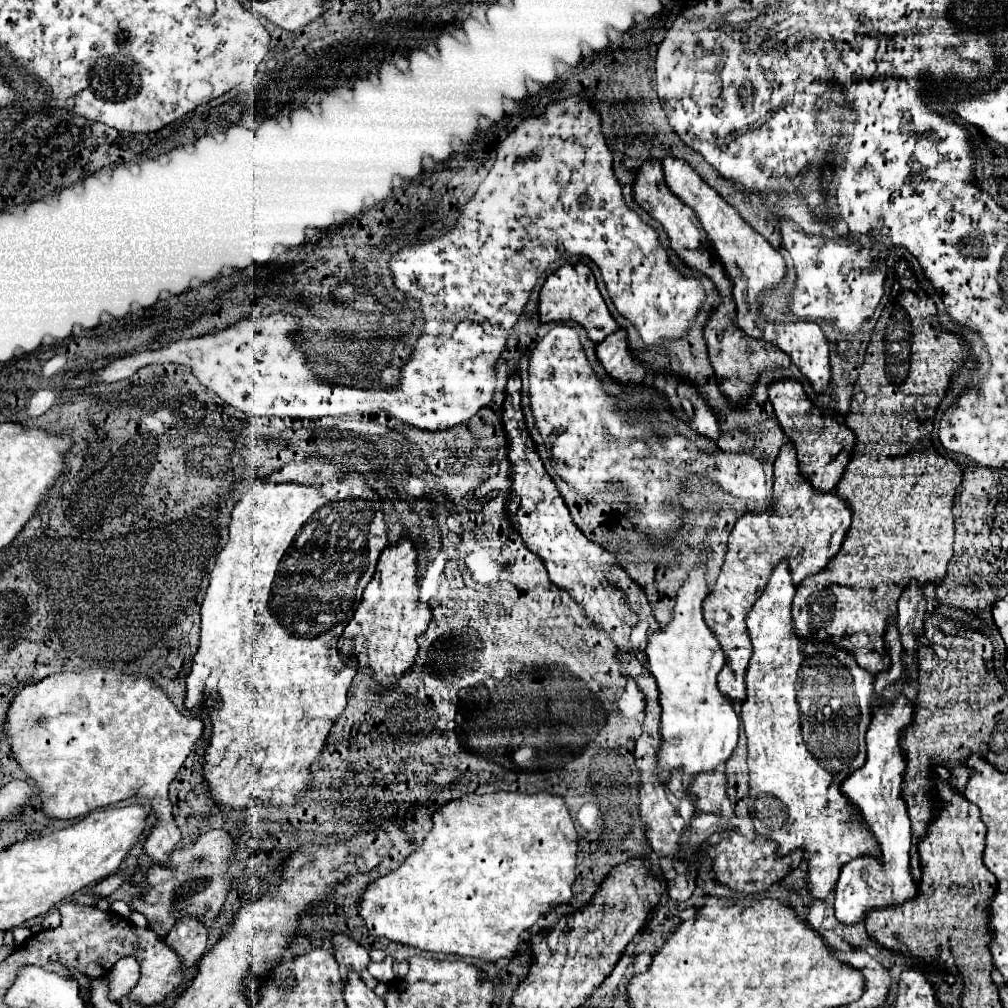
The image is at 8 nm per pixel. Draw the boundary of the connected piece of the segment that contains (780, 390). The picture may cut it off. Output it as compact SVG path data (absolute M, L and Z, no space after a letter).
M782 380L778 384L772 384L768 392L770 392L770 402L774 406L776 418L784 434L796 448L796 454L798 454L796 458L798 458L802 476L810 482L814 490L822 494L832 492L838 486L844 474L844 468L852 458L854 442L856 442L854 432L848 430L842 416L834 416L830 410L812 406L812 402L806 398L802 386L796 380Z

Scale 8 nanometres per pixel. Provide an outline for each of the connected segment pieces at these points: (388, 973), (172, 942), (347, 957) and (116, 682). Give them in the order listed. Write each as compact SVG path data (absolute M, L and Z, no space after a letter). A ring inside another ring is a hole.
M386 956L384 962L370 962L370 974L372 974L372 978L390 984L390 982L394 980L394 974L392 974L392 962L394 962L392 956Z
M182 918L166 934L164 944L178 954L184 968L192 968L206 952L206 936L208 936L208 930L204 922L196 918Z
M336 936L332 940L332 944L334 944L334 956L340 964L342 974L348 974L348 972L360 974L368 966L368 962L370 962L368 950L364 946L360 946L358 942L344 938L344 936Z
M92 668L92 670L84 670L84 672L66 672L66 674L56 674L56 676L50 676L50 678L44 678L44 680L42 680L42 682L38 682L38 684L32 684L32 686L26 686L26 688L24 688L24 690L22 690L22 692L18 692L18 696L16 696L16 698L14 698L14 700L12 700L12 706L10 706L10 710L8 710L8 714L6 714L6 722L4 722L4 736L6 736L6 740L8 740L8 746L10 746L10 750L12 750L12 756L14 756L14 758L16 758L16 762L18 762L18 764L20 764L20 768L22 768L22 772L24 772L24 774L26 774L26 776L28 776L28 778L32 778L32 780L34 780L34 782L36 782L36 786L38 786L38 794L40 794L40 806L42 806L42 812L44 812L44 814L46 814L46 816L48 816L48 818L58 818L58 820L72 820L72 818L78 818L78 816L86 816L86 814L90 814L90 812L94 812L94 810L96 810L96 808L104 808L104 806L108 806L108 804L116 804L116 802L120 802L120 800L126 800L126 798L146 798L146 800L148 800L148 802L150 802L150 806L152 806L152 810L154 810L154 814L156 814L156 822L154 822L154 828L152 828L152 830L150 830L150 834L148 834L148 838L146 838L146 842L144 842L144 852L146 852L146 854L148 854L148 856L150 856L150 858L152 858L152 860L154 860L154 862L158 862L158 864L166 864L166 860L168 860L168 856L170 856L170 852L172 852L172 850L174 850L174 846L176 846L176 844L178 844L178 842L180 842L180 830L178 830L178 828L176 828L176 824L174 824L174 818L172 818L172 804L170 804L170 800L168 800L168 788L170 788L170 782L172 782L172 780L174 780L174 778L176 778L176 774L178 774L178 770L180 770L180 768L182 768L182 764L184 764L184 760L186 760L186 758L188 758L188 754L190 754L190 750L192 750L192 746L194 746L194 744L196 744L196 742L198 742L198 740L200 740L200 736L202 736L202 720L200 720L200 718L194 718L194 716L184 716L184 714L180 714L180 712L178 712L178 710L176 710L176 706L174 706L174 704L172 704L172 702L170 702L170 700L168 700L168 696L166 696L166 694L164 694L164 692L162 692L162 690L160 690L160 688L156 688L156 686L154 686L154 684L152 684L152 680L148 680L148 678L136 678L136 676L128 676L128 674L122 674L122 672L118 672L118 670L104 670L104 668ZM64 714L70 714L70 716L72 716L72 718L74 718L74 722L72 722L72 726L58 726L58 724L60 724L60 716L64 716Z

